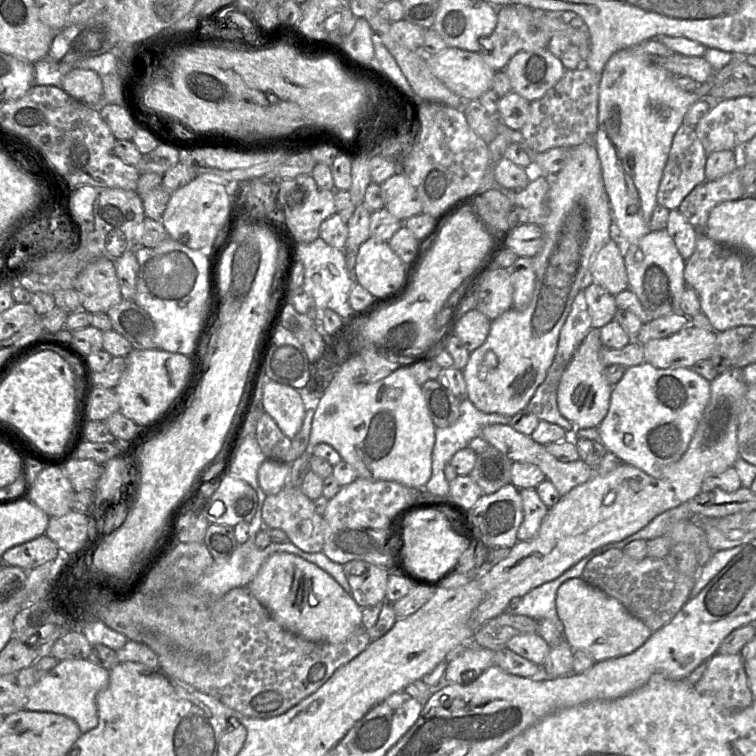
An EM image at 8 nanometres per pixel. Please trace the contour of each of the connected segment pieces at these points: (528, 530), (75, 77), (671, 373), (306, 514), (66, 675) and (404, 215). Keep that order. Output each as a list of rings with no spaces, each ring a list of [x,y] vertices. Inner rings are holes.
[[[536,488],[520,489],[523,504],[523,520],[517,532],[518,541],[534,538],[549,508],[540,500]]]
[[[70,69],[61,87],[70,97],[86,105],[97,104],[103,95],[101,78],[95,71],[88,69]]]
[[[646,362],[627,367],[620,381],[612,388],[608,412],[598,426],[600,441],[621,462],[659,477],[664,466],[678,461],[687,450],[709,399],[710,381],[692,368],[660,369]]]
[[[285,483],[285,486],[277,494],[267,495],[262,507],[262,520],[266,527],[283,530],[287,534],[288,540],[305,552],[316,553],[323,549],[325,540],[324,517],[316,512],[313,500],[307,497],[301,488],[287,487]]]
[[[84,659],[62,660],[30,687],[24,710],[52,712],[67,716],[77,723],[83,734],[98,724],[96,695],[106,688],[108,683],[107,669]]]
[[[401,171],[380,184],[385,208],[403,223],[410,217],[422,213],[419,195]]]

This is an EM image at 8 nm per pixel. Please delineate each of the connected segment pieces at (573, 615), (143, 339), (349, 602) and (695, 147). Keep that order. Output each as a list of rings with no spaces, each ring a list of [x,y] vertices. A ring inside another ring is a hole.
[[[573,578],[561,585],[556,595],[556,610],[564,625],[564,637],[569,646],[573,650],[588,652],[596,662],[629,655],[644,645],[653,634],[621,602],[582,578]]]
[[[123,299],[106,312],[112,329],[125,337],[134,349],[155,349],[155,327],[149,314],[133,300]]]
[[[287,552],[271,555],[247,588],[284,629],[310,641],[342,643],[362,626],[362,608],[317,565]]]
[[[682,123],[673,137],[671,149],[657,191],[657,203],[669,210],[679,209],[682,200],[696,186],[706,181],[706,158],[707,155],[698,139],[695,128]]]

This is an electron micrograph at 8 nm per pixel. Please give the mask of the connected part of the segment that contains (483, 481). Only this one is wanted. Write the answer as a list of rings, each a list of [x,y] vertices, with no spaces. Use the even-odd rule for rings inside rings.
[[[493,446],[477,454],[475,465],[469,476],[480,487],[483,494],[492,494],[511,483],[513,461]]]

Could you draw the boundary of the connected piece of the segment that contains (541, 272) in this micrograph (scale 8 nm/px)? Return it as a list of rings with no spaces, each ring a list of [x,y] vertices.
[[[593,139],[570,148],[569,157],[563,168],[549,178],[548,216],[542,225],[544,245],[540,252],[532,257],[535,287],[531,301],[523,311],[512,308],[492,320],[487,339],[470,353],[463,369],[467,399],[485,413],[512,417],[526,409],[553,362],[561,328],[569,315],[576,295],[590,283],[589,269],[594,256],[609,240],[617,238],[601,163]]]

